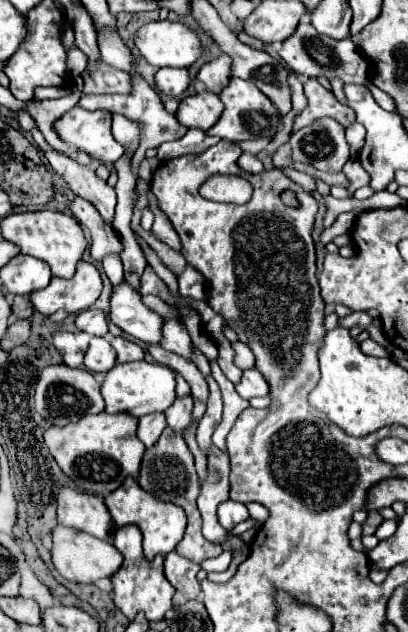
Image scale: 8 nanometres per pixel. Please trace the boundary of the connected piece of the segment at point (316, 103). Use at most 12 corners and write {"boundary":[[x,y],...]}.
{"boundary":[[317,79],[305,81],[307,107],[295,115],[291,133],[315,119],[331,117],[343,127],[333,111],[333,93],[323,91]]}

